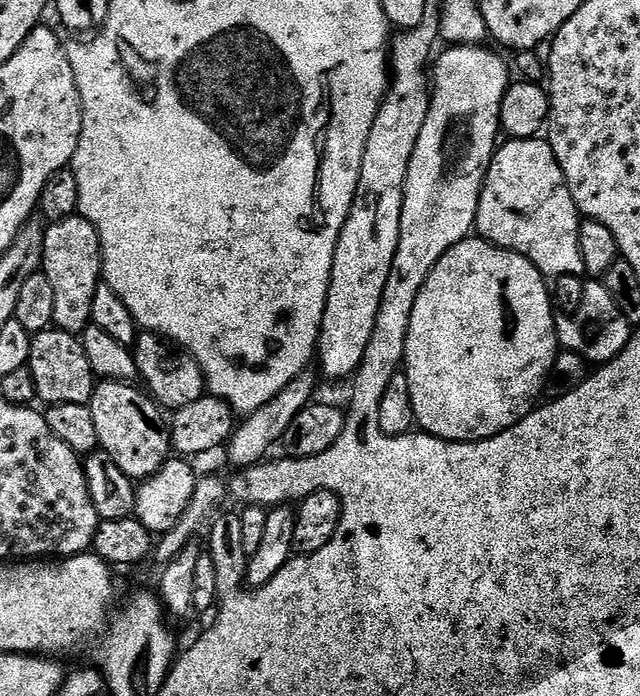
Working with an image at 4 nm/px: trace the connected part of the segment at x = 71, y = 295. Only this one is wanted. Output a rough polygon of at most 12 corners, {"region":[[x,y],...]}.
{"region":[[49,223],[42,270],[53,325],[82,334],[102,280],[98,230]]}

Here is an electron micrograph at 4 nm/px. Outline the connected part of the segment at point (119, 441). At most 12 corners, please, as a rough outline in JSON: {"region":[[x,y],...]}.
{"region":[[100,380],[100,448],[133,482],[170,459],[172,433],[147,391]]}

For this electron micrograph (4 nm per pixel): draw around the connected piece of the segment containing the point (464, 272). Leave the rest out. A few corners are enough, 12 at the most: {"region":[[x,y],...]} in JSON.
{"region":[[458,242],[402,374],[421,433],[471,444],[532,413],[556,361],[549,281]]}

